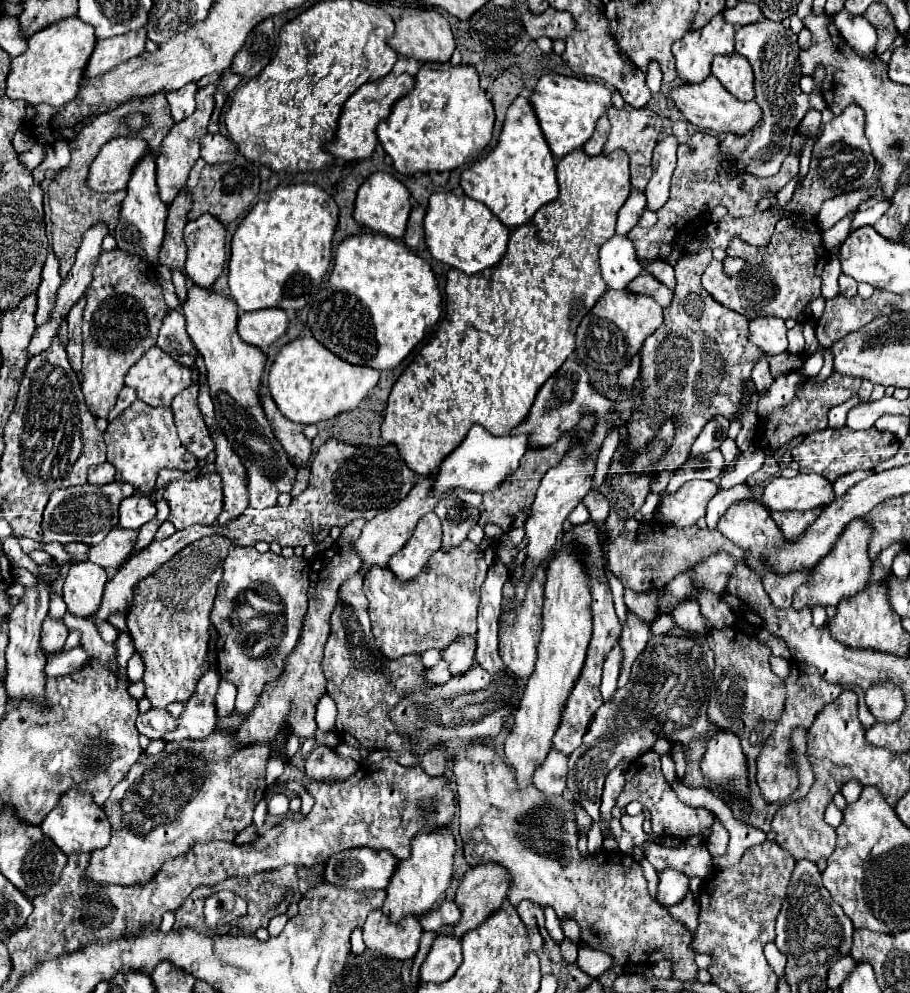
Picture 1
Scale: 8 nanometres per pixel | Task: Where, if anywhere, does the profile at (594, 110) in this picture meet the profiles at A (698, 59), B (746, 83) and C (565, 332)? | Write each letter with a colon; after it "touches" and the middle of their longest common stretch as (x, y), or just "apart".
A: apart
B: apart
C: touches (569, 152)

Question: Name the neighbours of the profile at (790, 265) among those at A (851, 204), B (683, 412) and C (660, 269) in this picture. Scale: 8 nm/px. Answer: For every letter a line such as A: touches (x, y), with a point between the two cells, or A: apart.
A: touches (818, 224)
B: touches (716, 300)
C: apart

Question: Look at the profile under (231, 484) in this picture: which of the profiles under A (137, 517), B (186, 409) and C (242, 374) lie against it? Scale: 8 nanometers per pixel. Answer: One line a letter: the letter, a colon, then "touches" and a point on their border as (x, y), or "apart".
A: apart
B: touches (211, 441)
C: touches (241, 463)

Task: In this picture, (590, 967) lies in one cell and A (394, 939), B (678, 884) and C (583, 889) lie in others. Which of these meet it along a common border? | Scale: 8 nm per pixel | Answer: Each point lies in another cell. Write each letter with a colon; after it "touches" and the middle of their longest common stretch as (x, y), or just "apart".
A: apart
B: apart
C: touches (601, 951)

